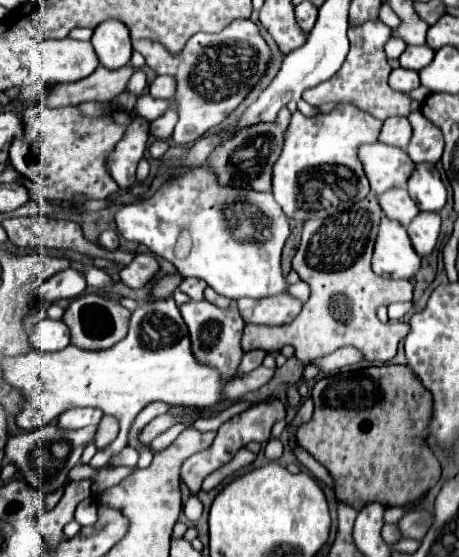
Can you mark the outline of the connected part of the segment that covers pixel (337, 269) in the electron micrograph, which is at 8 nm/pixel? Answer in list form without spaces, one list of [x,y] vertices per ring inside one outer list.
[[[370,193],[366,199],[352,205],[352,209],[348,209],[348,211],[342,211],[342,213],[336,213],[336,215],[330,215],[330,217],[318,219],[318,221],[310,219],[308,223],[304,223],[302,241],[292,259],[292,267],[298,271],[300,279],[312,287],[310,299],[304,303],[300,315],[288,325],[280,325],[280,327],[246,325],[244,337],[242,337],[244,351],[264,349],[264,351],[272,353],[272,351],[280,351],[284,345],[292,345],[296,349],[296,357],[302,363],[312,363],[314,359],[326,357],[344,345],[352,345],[364,353],[366,361],[372,361],[372,363],[390,361],[396,355],[400,339],[406,337],[408,325],[406,323],[380,323],[380,319],[376,317],[376,309],[380,305],[412,301],[412,283],[406,279],[402,279],[402,283],[390,283],[388,279],[376,275],[370,267],[372,247],[374,247],[372,233],[378,233],[380,217],[382,217],[382,211],[380,211],[378,199],[376,199],[376,195]]]

